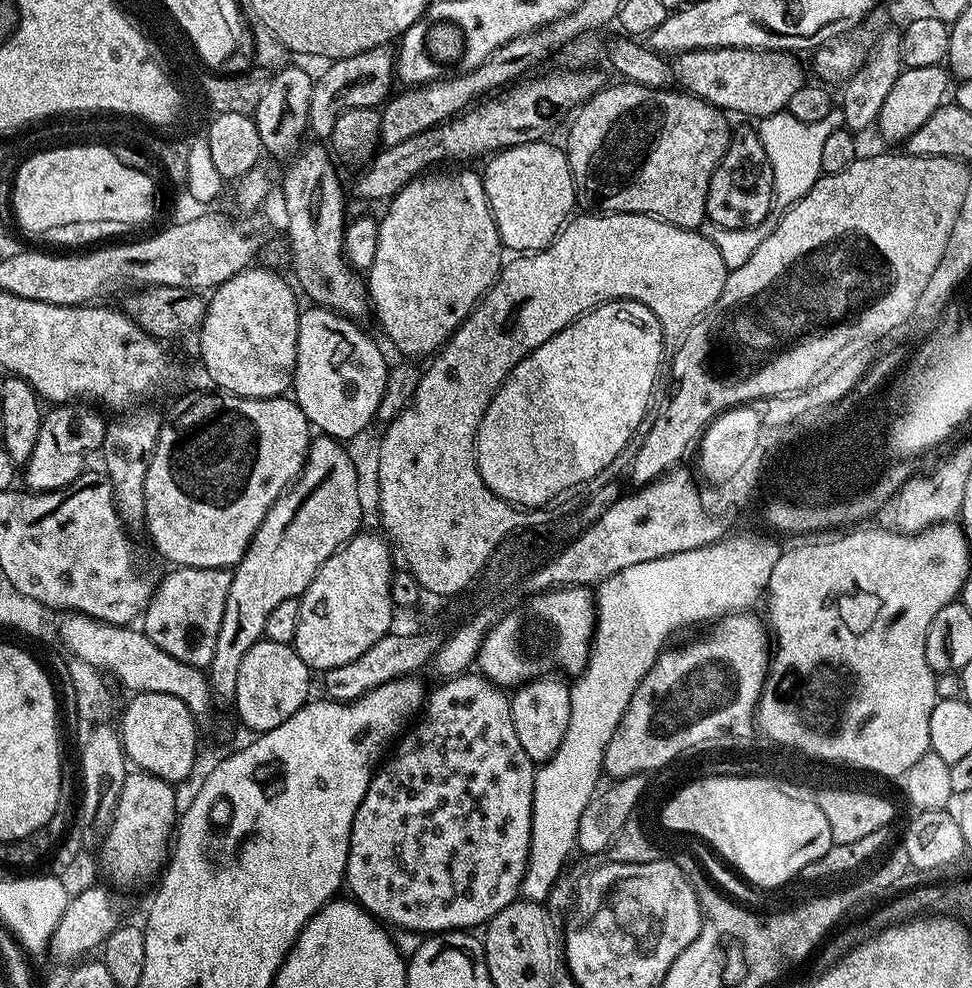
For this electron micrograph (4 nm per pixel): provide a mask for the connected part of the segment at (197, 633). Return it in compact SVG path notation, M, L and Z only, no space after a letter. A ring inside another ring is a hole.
M185 568L172 570L161 584L155 585L148 607L142 613L142 630L178 662L207 669L214 658L214 642L218 642L218 626L226 606L232 572L227 568Z

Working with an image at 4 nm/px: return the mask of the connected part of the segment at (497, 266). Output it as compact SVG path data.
M479 171L476 172L452 172L449 176L430 176L424 174L419 178L410 181L403 190L396 193L391 200L387 201L388 216L380 216L378 223L378 250L374 250L374 262L366 269L366 283L368 286L368 298L371 311L376 312L376 320L380 323L382 331L388 335L388 340L401 352L404 358L420 358L416 356L431 357L433 353L444 347L448 342L448 337L464 323L468 313L480 303L480 297L492 287L497 276L500 275L502 259L502 245L500 235L496 229L496 223L492 217L492 211L486 198L484 182Z

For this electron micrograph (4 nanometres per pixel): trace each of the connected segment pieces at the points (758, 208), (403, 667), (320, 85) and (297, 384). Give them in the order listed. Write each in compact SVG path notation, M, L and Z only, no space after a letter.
M755 127L740 128L731 133L728 149L718 162L714 174L710 178L710 186L706 194L706 216L709 221L723 228L752 228L768 217L773 211L774 197L772 194L772 167L770 158L766 158L766 146L762 146L762 138Z
M421 630L412 637L397 635L389 632L387 636L378 638L370 650L366 650L354 662L346 662L342 666L334 666L323 673L323 695L329 700L347 702L357 700L370 690L382 686L391 680L398 680L402 676L419 673L419 668L427 669L432 661L432 655L440 648L441 633Z
M388 46L371 48L341 60L333 60L327 67L321 76L315 77L310 98L308 128L316 138L331 137L334 122L347 108L376 108L383 105L389 99L394 85L394 52Z
M308 306L300 313L298 342L296 343L296 374L294 377L294 399L306 414L309 425L325 436L349 442L368 423L376 420L378 402L382 402L382 390L386 390L389 361L384 361L380 348L359 328L355 319L339 316L331 308Z

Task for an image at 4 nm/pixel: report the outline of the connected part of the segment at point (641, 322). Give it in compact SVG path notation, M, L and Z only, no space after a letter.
M609 300L608 303L600 304L592 311L585 312L573 324L565 326L561 332L551 336L545 344L535 348L526 359L518 362L518 366L514 366L512 373L504 379L502 387L494 394L476 431L476 465L480 467L480 473L489 490L510 504L523 506L528 510L536 510L541 507L539 504L550 503L555 496L562 495L567 488L576 488L579 484L594 479L599 472L606 471L623 454L624 447L632 440L632 435L636 431L639 433L645 423L644 415L648 412L648 403L651 402L652 391L656 388L656 375L660 372L660 359L663 358L664 351L666 351L661 332L660 319L646 307L644 302Z

